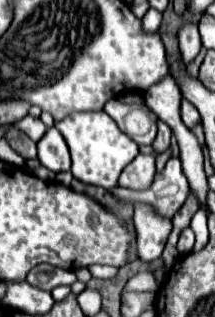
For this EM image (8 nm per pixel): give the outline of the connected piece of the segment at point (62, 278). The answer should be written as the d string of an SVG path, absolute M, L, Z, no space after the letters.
M35 266L35 270L31 270L31 274L27 276L27 282L35 288L47 290L51 292L57 286L71 286L77 280L75 272L71 270L63 270L63 268L55 268L55 266Z

